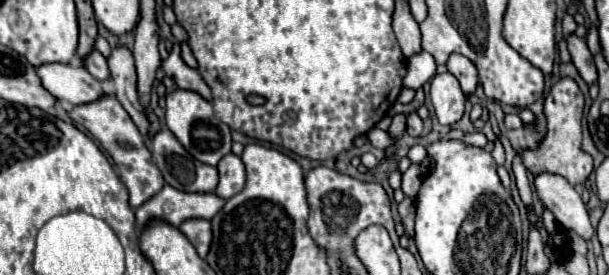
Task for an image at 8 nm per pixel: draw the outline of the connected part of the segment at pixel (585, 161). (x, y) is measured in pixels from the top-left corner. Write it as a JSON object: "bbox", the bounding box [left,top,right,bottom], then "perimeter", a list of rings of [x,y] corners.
{"bbox":[523,78,593,184],"perimeter":[[[561,78],[549,98],[545,98],[545,116],[547,116],[547,136],[541,142],[539,150],[527,150],[523,154],[523,164],[533,174],[553,172],[565,176],[571,184],[581,184],[593,172],[593,158],[581,150],[581,116],[583,116],[583,94],[571,78]]]}

